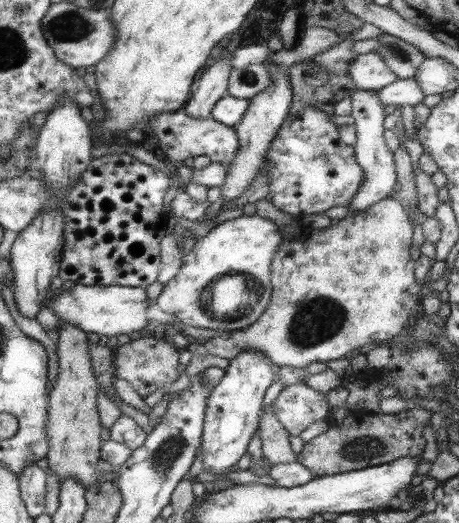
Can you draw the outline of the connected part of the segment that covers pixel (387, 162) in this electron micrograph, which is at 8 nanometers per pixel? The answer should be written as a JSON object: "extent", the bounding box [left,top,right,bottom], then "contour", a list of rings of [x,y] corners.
{"extent":[347,89,397,216],"contour":[[[355,89],[350,98],[351,113],[355,130],[355,143],[353,143],[353,153],[357,163],[364,171],[364,181],[360,189],[353,195],[353,200],[347,205],[347,215],[351,216],[369,208],[371,204],[379,202],[383,198],[390,197],[389,193],[395,186],[397,177],[394,166],[394,155],[385,145],[383,139],[384,131],[384,107],[383,103],[377,99],[375,91],[363,91]]]}

